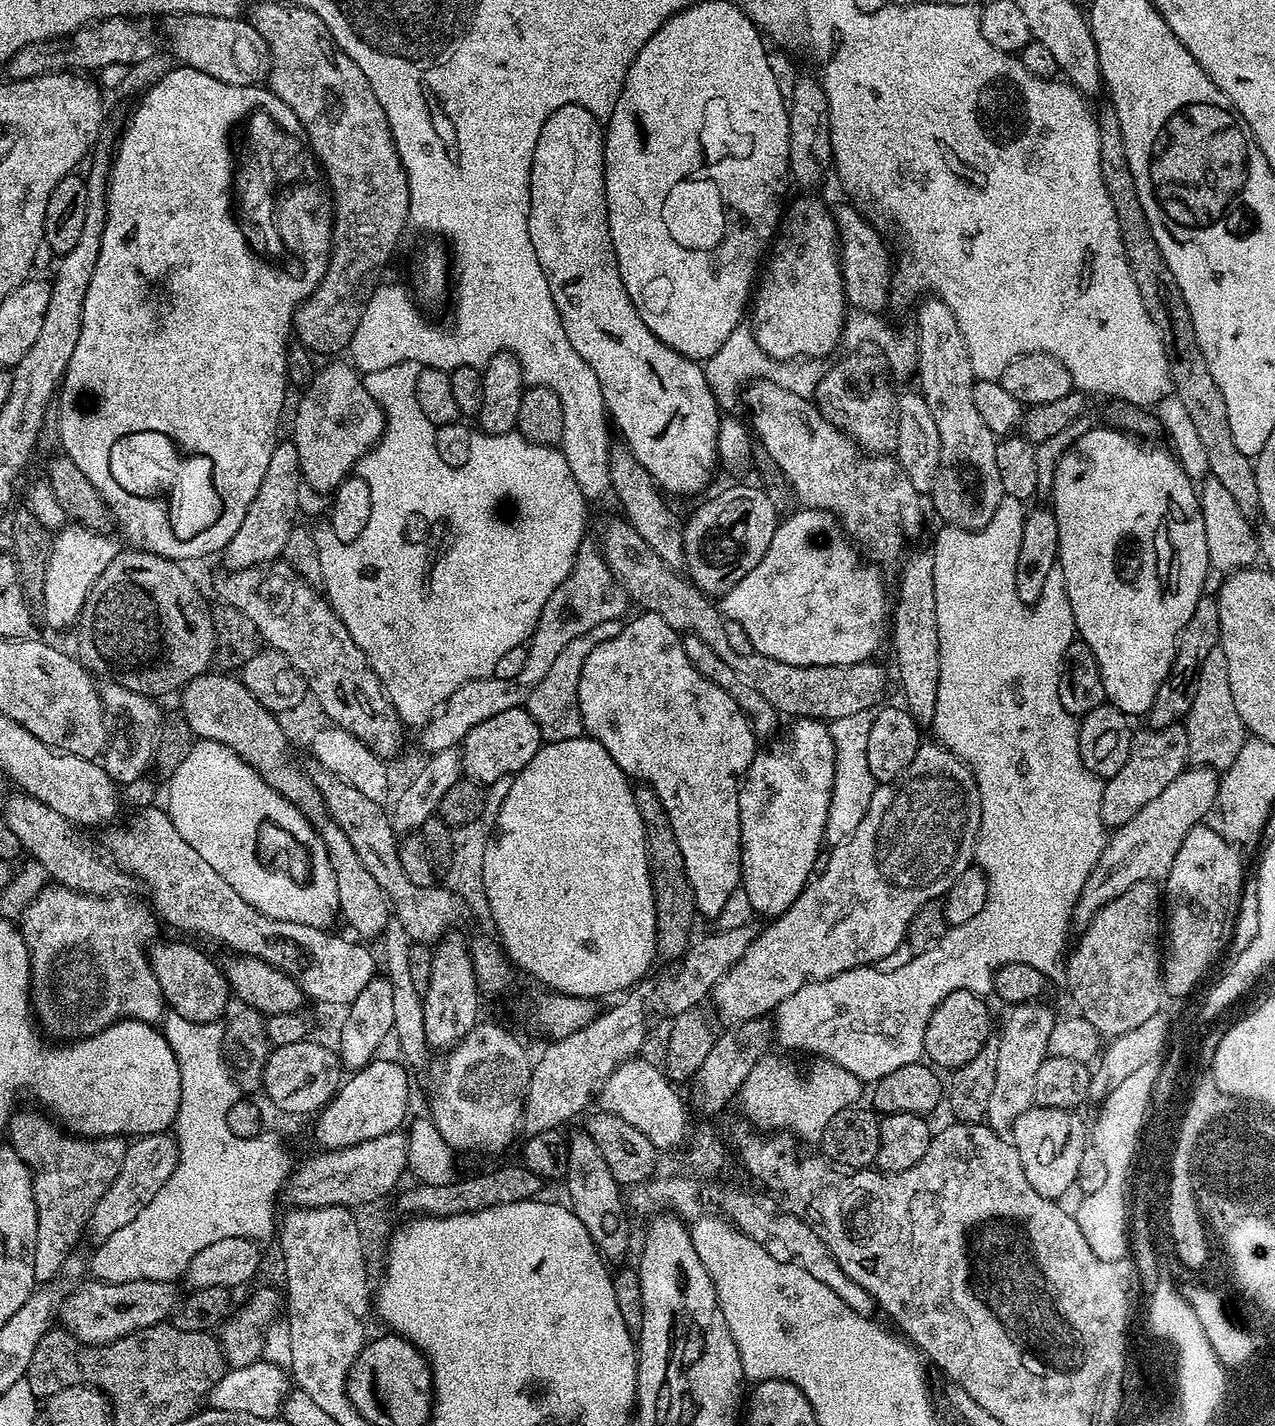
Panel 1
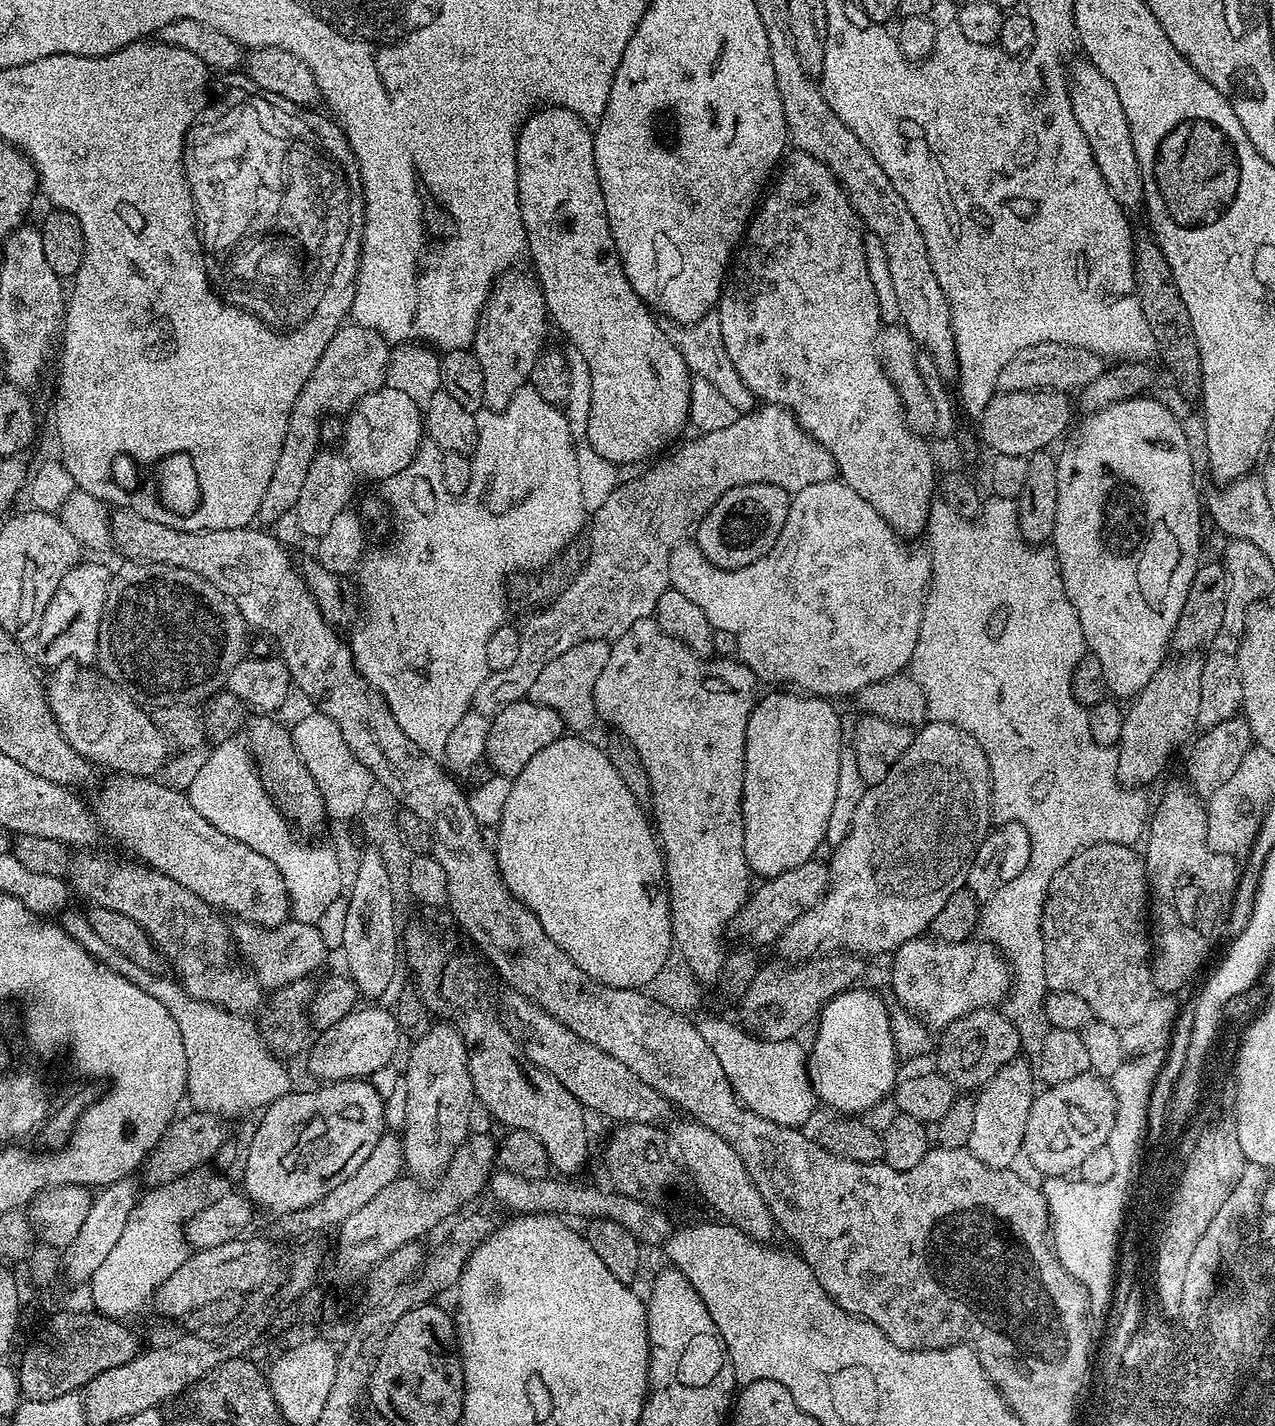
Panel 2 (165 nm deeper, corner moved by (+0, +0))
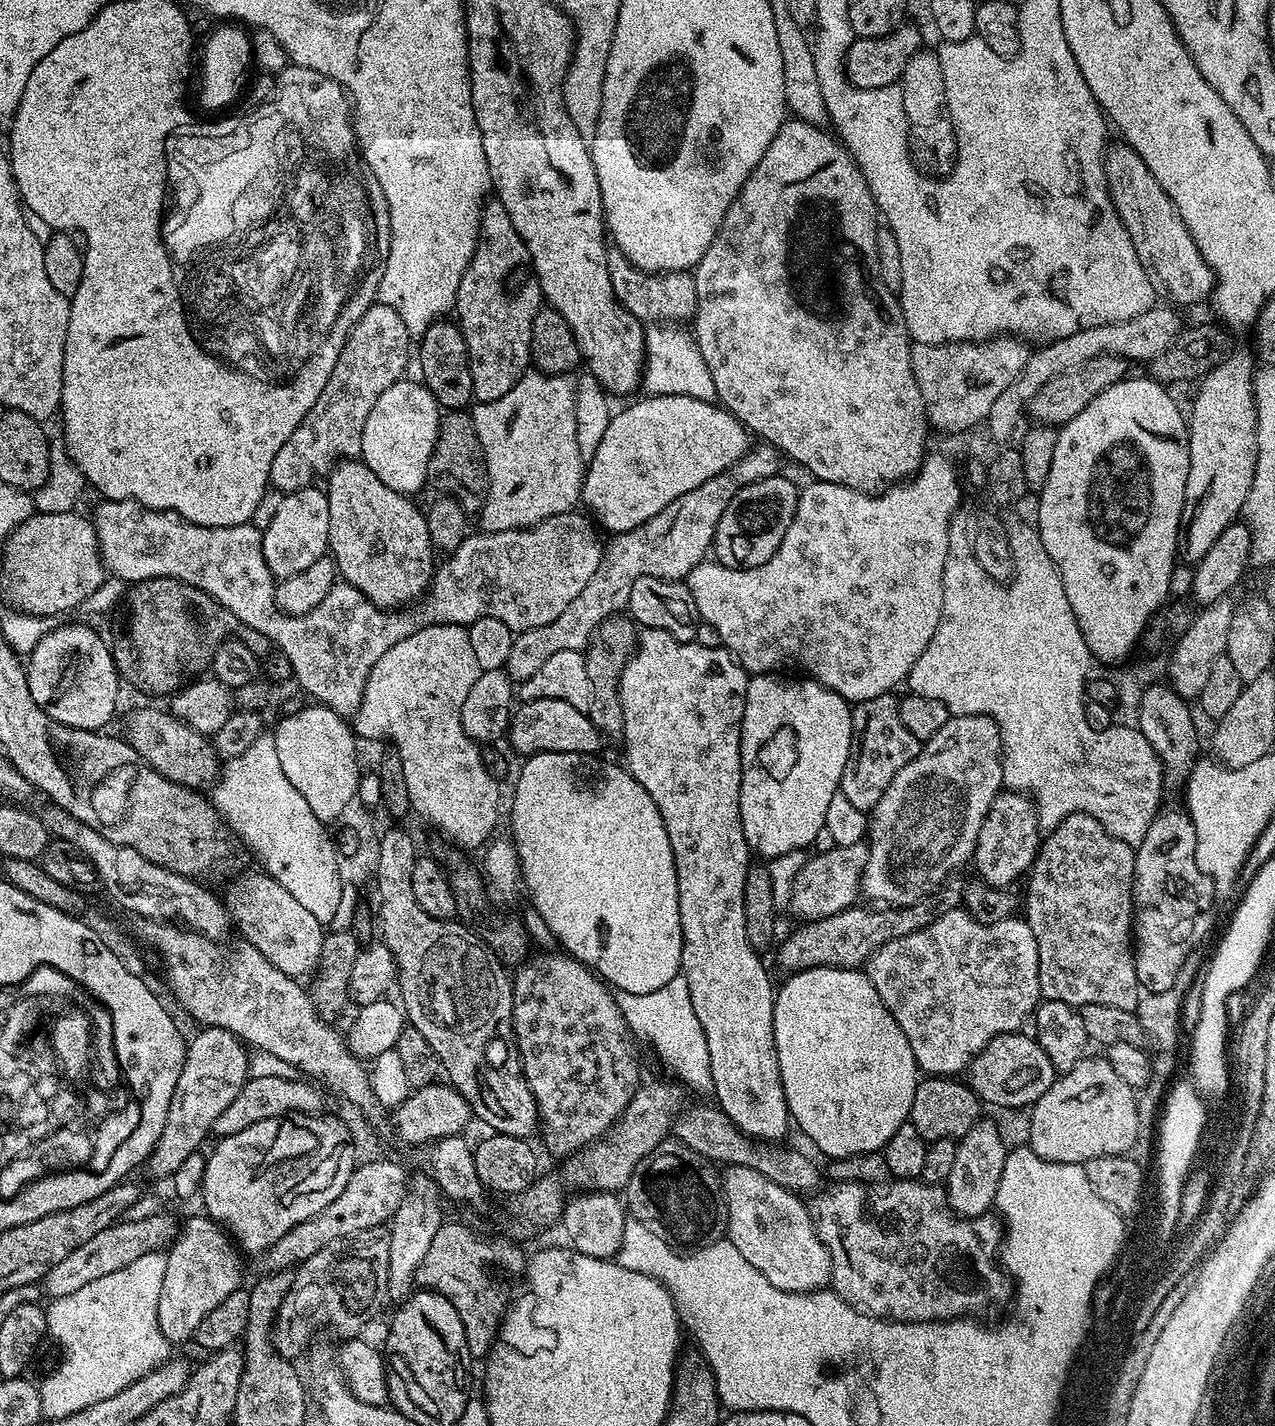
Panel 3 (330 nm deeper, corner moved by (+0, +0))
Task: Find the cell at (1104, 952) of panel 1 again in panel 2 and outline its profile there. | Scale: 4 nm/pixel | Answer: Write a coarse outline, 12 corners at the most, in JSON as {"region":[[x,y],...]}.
{"region":[[1131,844],[1048,887],[1044,973],[1124,1029],[1154,998],[1150,897]]}

